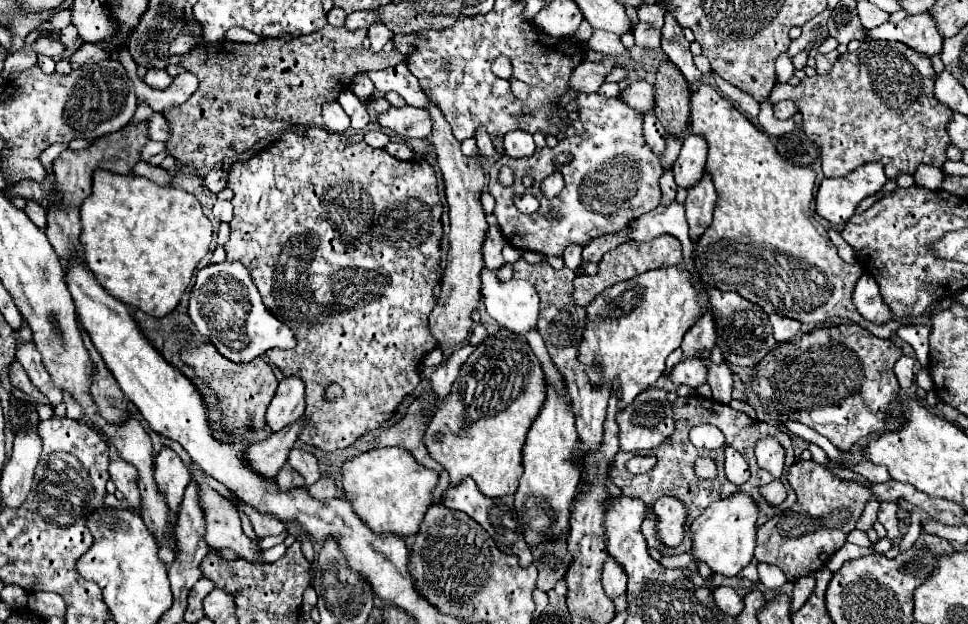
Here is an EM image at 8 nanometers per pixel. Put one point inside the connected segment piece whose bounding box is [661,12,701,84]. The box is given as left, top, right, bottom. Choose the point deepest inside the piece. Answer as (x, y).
(674, 44)

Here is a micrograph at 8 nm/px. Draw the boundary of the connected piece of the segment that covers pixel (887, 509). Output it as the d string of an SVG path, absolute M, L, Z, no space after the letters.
M881 502L879 514L877 514L877 520L879 520L879 522L883 524L883 528L887 530L887 538L889 538L891 542L895 542L895 540L901 536L897 512L899 512L899 504L897 504L897 502Z

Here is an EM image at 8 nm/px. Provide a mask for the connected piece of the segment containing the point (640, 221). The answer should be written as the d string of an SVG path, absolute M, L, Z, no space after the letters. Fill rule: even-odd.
M673 202L671 206L663 208L657 206L655 210L641 214L629 228L629 242L649 242L661 234L675 236L683 246L683 262L687 270L693 269L693 242L689 242L689 228L685 222L685 206Z

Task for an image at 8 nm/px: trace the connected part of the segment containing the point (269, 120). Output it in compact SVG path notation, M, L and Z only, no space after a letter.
M327 24L315 34L309 34L305 38L293 38L289 42L269 38L259 40L257 44L235 44L223 40L219 44L201 42L193 46L191 52L181 56L179 66L199 78L199 90L183 106L163 110L163 116L171 128L171 136L165 142L167 152L175 156L179 166L193 166L195 170L201 170L225 162L225 158L233 158L251 150L259 140L267 136L277 136L291 128L309 126L313 118L321 114L321 104L337 100L343 90L349 90L351 80L359 72L383 70L403 62L405 54L397 50L373 52L371 48L365 48L365 38L367 30L349 32L347 28L335 28Z

